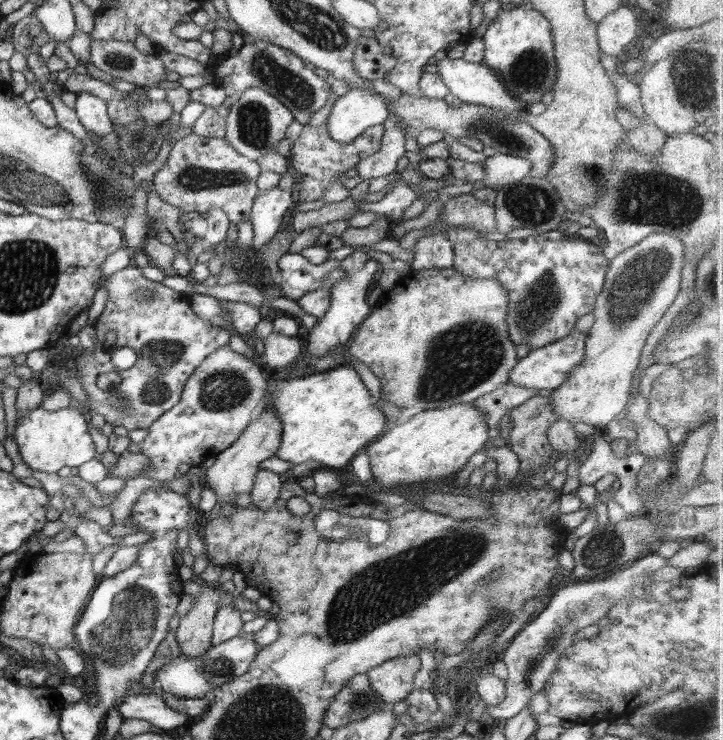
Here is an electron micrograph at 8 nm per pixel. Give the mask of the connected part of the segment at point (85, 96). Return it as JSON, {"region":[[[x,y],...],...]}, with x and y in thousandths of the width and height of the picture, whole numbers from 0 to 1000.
{"region":[[[104,120],[107,127],[102,150],[116,173],[136,184],[155,184],[158,166],[148,151],[148,139],[116,120]]]}

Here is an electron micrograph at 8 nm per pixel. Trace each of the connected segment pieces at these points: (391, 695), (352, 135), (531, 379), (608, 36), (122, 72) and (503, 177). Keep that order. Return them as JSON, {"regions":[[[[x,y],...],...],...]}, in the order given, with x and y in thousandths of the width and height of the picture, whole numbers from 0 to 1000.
{"regions":[[[[578,884],[550,886],[508,908],[519,942],[535,954],[556,949],[573,930],[573,912],[581,905]]],[[[515,118],[483,120],[462,138],[451,172],[462,191],[481,195],[506,174],[530,168],[539,153],[533,132]]],[[[794,445],[784,455],[763,462],[747,470],[737,470],[729,481],[719,485],[711,499],[705,501],[703,515],[722,520],[722,523],[752,526],[769,526],[777,516],[786,514],[786,505],[805,489],[808,484],[808,468],[811,468],[813,450]]],[[[859,7],[826,32],[830,68],[841,76],[858,78],[871,59],[884,57],[880,35],[882,24],[876,16],[876,7]]],[[[129,54],[123,81],[156,105],[205,120],[230,108],[230,97],[234,96],[219,72],[201,73],[187,62],[187,57]]],[[[685,207],[672,214],[667,224],[672,230],[671,247],[678,251],[697,251],[705,246],[734,238],[739,228],[733,218],[705,208]]]]}

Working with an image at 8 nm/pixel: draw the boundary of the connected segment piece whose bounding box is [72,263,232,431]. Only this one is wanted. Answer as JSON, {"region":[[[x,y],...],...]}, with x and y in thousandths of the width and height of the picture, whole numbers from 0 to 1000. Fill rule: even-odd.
{"region":[[[181,355],[176,361],[138,377],[138,389],[147,389],[149,404],[147,412],[134,434],[130,445],[134,451],[134,465],[130,473],[108,474],[100,485],[102,503],[107,504],[111,518],[119,536],[122,536],[120,559],[141,559],[145,570],[151,570],[156,578],[159,576],[172,576],[177,582],[206,578],[206,576],[221,565],[231,554],[235,554],[242,546],[248,545],[250,530],[254,520],[271,497],[279,492],[279,488],[292,480],[299,472],[315,466],[321,459],[318,454],[321,446],[314,441],[303,442],[302,434],[286,434],[274,428],[266,419],[261,400],[242,393],[223,381],[210,380],[196,372],[196,362]],[[194,391],[205,391],[207,400],[194,403]],[[149,449],[162,451],[162,459],[156,470],[177,468],[189,478],[188,491],[178,499],[166,500],[152,488],[155,472],[144,469],[144,459]],[[160,501],[167,508],[167,518],[155,520],[155,523],[141,527],[134,520],[134,511],[145,503]]]}

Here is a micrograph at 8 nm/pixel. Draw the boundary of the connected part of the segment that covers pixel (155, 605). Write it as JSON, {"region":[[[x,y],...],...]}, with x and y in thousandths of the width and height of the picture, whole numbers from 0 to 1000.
{"region":[[[216,657],[207,658],[203,662],[196,665],[196,669],[191,676],[188,676],[184,681],[181,697],[173,704],[173,707],[181,701],[187,711],[183,714],[191,714],[191,718],[206,720],[209,727],[203,732],[194,735],[194,751],[191,751],[191,757],[180,765],[180,768],[174,768],[165,776],[159,778],[142,781],[134,789],[133,796],[127,800],[127,804],[123,807],[122,815],[116,820],[113,826],[113,832],[105,846],[102,847],[102,857],[105,859],[105,868],[108,873],[111,873],[111,878],[113,878],[113,886],[120,893],[120,901],[124,901],[127,905],[127,919],[130,920],[130,935],[133,935],[133,941],[136,941],[134,953],[140,954],[142,958],[148,959],[155,957],[155,954],[165,951],[166,943],[169,941],[177,939],[183,932],[180,931],[180,924],[183,922],[194,922],[194,916],[199,914],[202,903],[205,903],[205,897],[207,897],[207,892],[213,889],[213,884],[219,872],[230,862],[232,858],[232,843],[235,843],[235,836],[241,830],[243,830],[243,822],[246,822],[246,814],[249,814],[250,807],[254,804],[254,786],[250,784],[248,778],[248,766],[245,765],[243,759],[241,758],[241,745],[243,743],[245,738],[245,727],[246,720],[249,718],[257,718],[257,709],[260,704],[260,692],[263,688],[267,688],[267,684],[261,678],[261,672],[254,668],[245,668],[243,665],[237,665],[228,657]]]}

